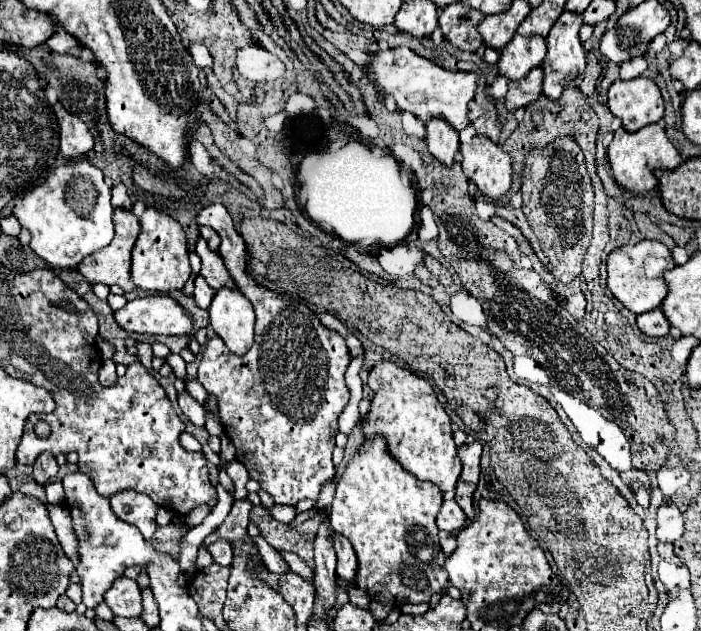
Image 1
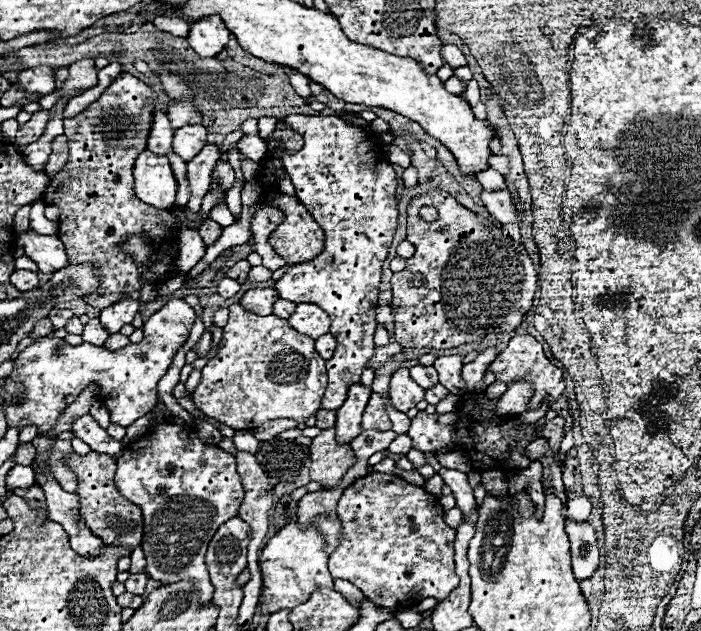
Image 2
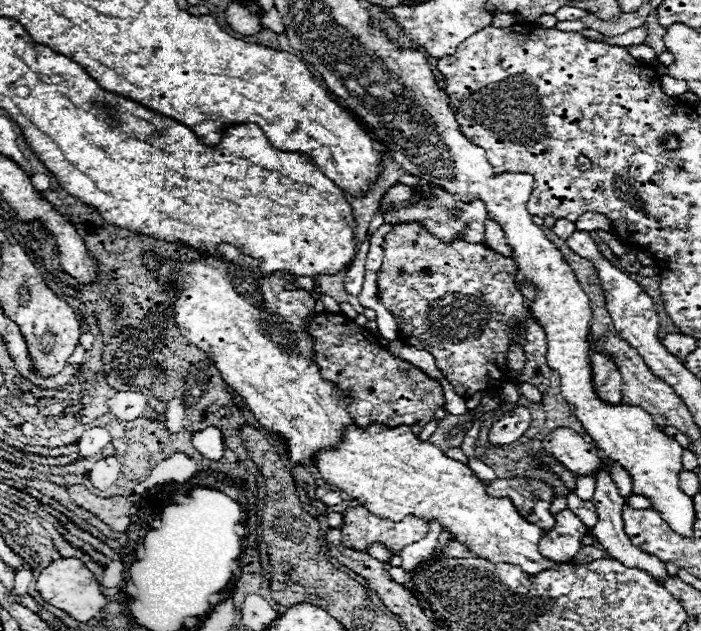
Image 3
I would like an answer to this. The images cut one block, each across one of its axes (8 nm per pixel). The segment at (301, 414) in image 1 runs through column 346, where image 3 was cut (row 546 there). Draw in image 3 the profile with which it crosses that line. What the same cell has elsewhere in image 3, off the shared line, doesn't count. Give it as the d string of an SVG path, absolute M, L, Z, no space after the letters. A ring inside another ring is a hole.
M364 506L350 508L344 514L342 542L348 548L364 552L372 542L384 542L390 550L398 552L406 544L418 542L428 534L428 522L408 516L402 522L390 522L376 518Z

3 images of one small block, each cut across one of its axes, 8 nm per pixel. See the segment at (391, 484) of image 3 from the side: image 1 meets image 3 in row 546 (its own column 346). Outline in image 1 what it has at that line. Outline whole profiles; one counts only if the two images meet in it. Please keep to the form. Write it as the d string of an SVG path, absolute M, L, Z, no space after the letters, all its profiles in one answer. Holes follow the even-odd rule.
M382 436L374 440L366 440L360 446L356 456L348 462L342 480L336 486L334 502L330 506L330 524L334 532L346 536L358 556L358 572L356 586L368 594L370 600L380 604L428 604L436 592L444 592L448 584L446 570L442 564L446 560L440 542L438 542L438 526L436 514L442 504L440 490L430 482L420 482L414 474L406 472L388 452Z

